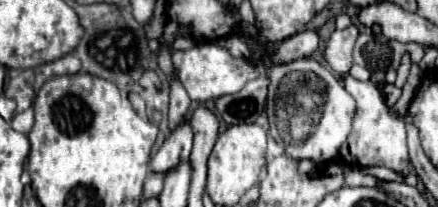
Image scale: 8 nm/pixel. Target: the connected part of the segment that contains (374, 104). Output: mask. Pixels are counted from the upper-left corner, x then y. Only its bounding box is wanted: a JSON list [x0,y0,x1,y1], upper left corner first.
[343,76,409,174]

